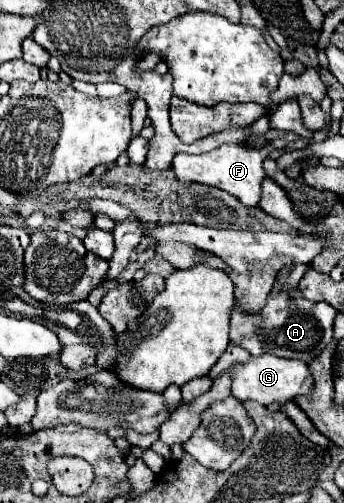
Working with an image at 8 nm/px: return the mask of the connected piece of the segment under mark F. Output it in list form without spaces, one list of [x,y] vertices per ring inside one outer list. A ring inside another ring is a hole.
[[[288,131],[284,137],[278,137],[278,139],[270,141],[262,149],[248,149],[248,147],[242,147],[242,145],[236,145],[236,143],[228,143],[228,145],[222,145],[222,147],[210,151],[210,153],[204,153],[204,155],[184,155],[184,153],[180,153],[172,161],[172,169],[174,169],[176,177],[180,181],[184,181],[184,183],[214,185],[214,187],[220,187],[222,191],[234,195],[242,205],[258,207],[260,205],[260,197],[262,197],[260,185],[262,185],[262,181],[266,177],[266,173],[262,169],[264,159],[274,149],[282,149],[288,143],[294,143],[298,139],[302,139],[302,135],[298,135],[294,131]]]

